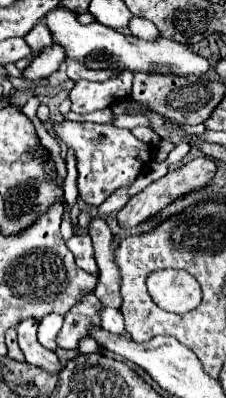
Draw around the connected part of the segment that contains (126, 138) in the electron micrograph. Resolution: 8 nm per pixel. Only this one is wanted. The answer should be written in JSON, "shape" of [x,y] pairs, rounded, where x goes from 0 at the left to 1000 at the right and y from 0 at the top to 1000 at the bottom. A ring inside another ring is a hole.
{"shape":[[[239,307],[239,347],[327,377],[345,407],[345,487],[389,518],[442,518],[513,472],[593,457],[664,407],[664,367],[584,342],[575,327],[416,307]]]}

